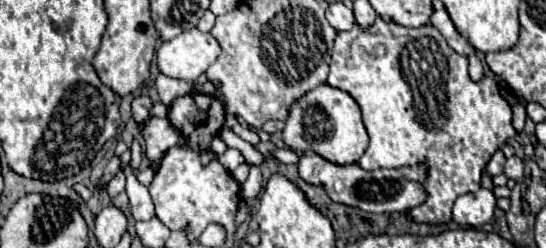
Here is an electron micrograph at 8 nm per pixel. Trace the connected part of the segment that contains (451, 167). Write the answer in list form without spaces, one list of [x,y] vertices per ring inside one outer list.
[[[377,17],[375,23],[369,25],[367,29],[355,25],[351,31],[337,33],[327,83],[331,87],[347,91],[363,111],[363,123],[369,133],[369,147],[359,159],[359,165],[367,171],[373,171],[381,167],[393,169],[393,167],[415,165],[425,161],[429,165],[427,201],[411,209],[409,215],[419,223],[449,223],[451,207],[455,199],[459,195],[473,193],[481,187],[481,175],[485,165],[489,163],[491,155],[509,137],[515,137],[515,129],[511,125],[511,107],[499,95],[493,75],[485,75],[483,81],[473,83],[467,73],[467,57],[455,53],[435,27],[433,27],[433,41],[435,41],[433,43],[429,39],[429,31],[431,29],[427,25],[419,29],[411,29]]]

